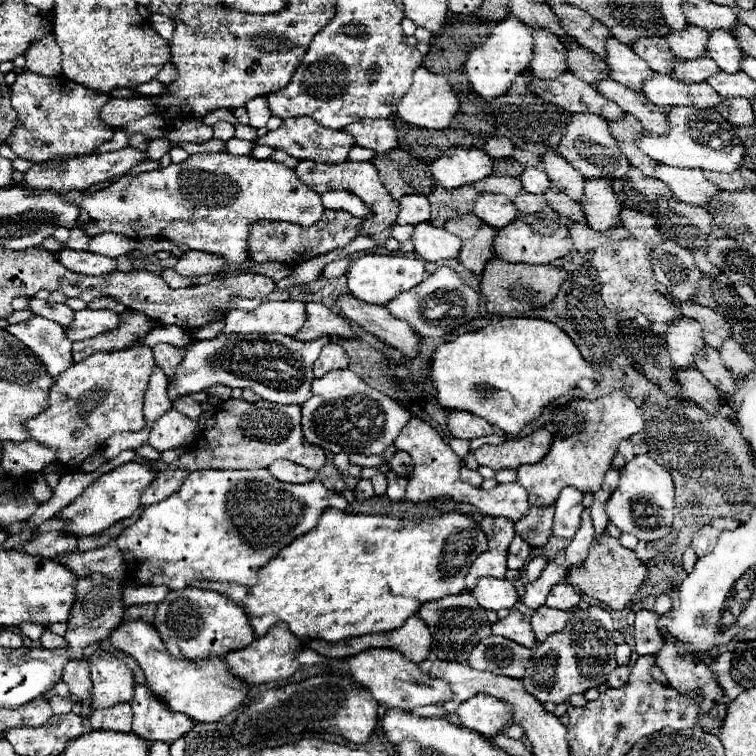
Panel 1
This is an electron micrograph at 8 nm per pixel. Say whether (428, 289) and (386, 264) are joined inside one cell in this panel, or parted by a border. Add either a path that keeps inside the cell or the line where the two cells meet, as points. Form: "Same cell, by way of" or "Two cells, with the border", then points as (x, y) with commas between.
Two cells, with the border (384, 306), (400, 293), (416, 287), (418, 283), (421, 283), (427, 277), (428, 273)

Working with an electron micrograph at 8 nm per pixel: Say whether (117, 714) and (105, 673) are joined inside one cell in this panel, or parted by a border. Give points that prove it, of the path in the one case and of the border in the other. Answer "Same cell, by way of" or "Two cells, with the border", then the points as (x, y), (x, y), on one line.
Two cells, with the border (93, 710), (107, 709), (108, 707), (112, 707), (112, 705), (116, 705), (116, 703), (131, 702)

